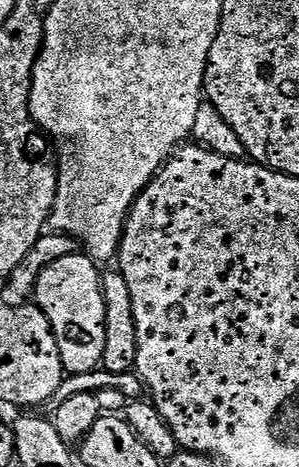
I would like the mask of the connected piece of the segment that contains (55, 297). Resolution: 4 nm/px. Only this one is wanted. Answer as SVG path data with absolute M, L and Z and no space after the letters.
M86 254L65 256L52 262L36 282L33 300L43 311L55 335L64 373L76 376L94 372L105 354L105 298L96 261Z

